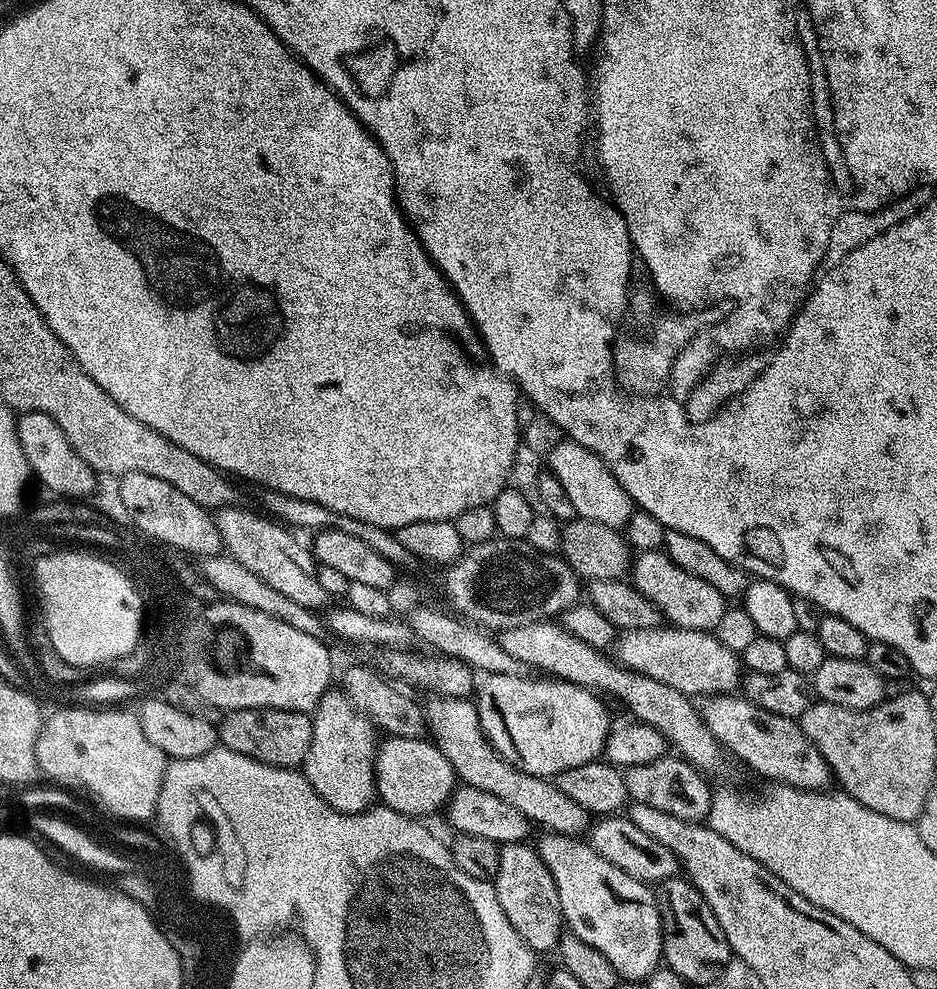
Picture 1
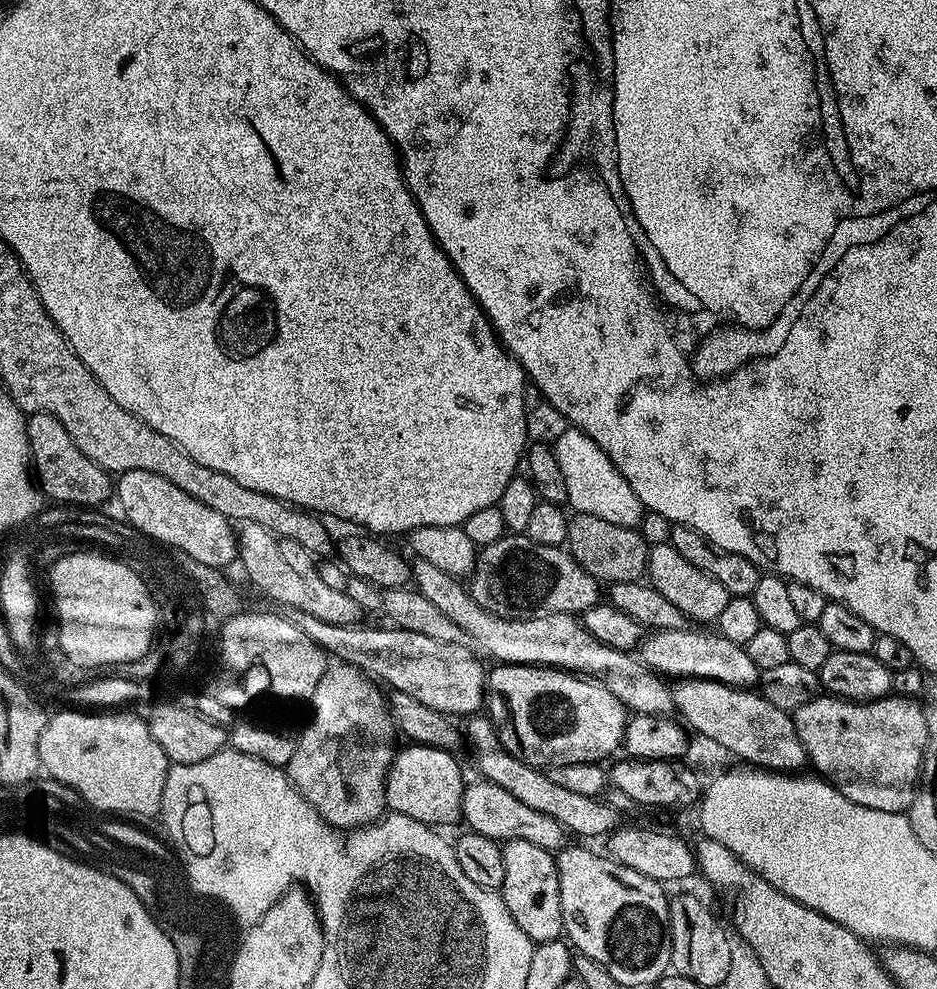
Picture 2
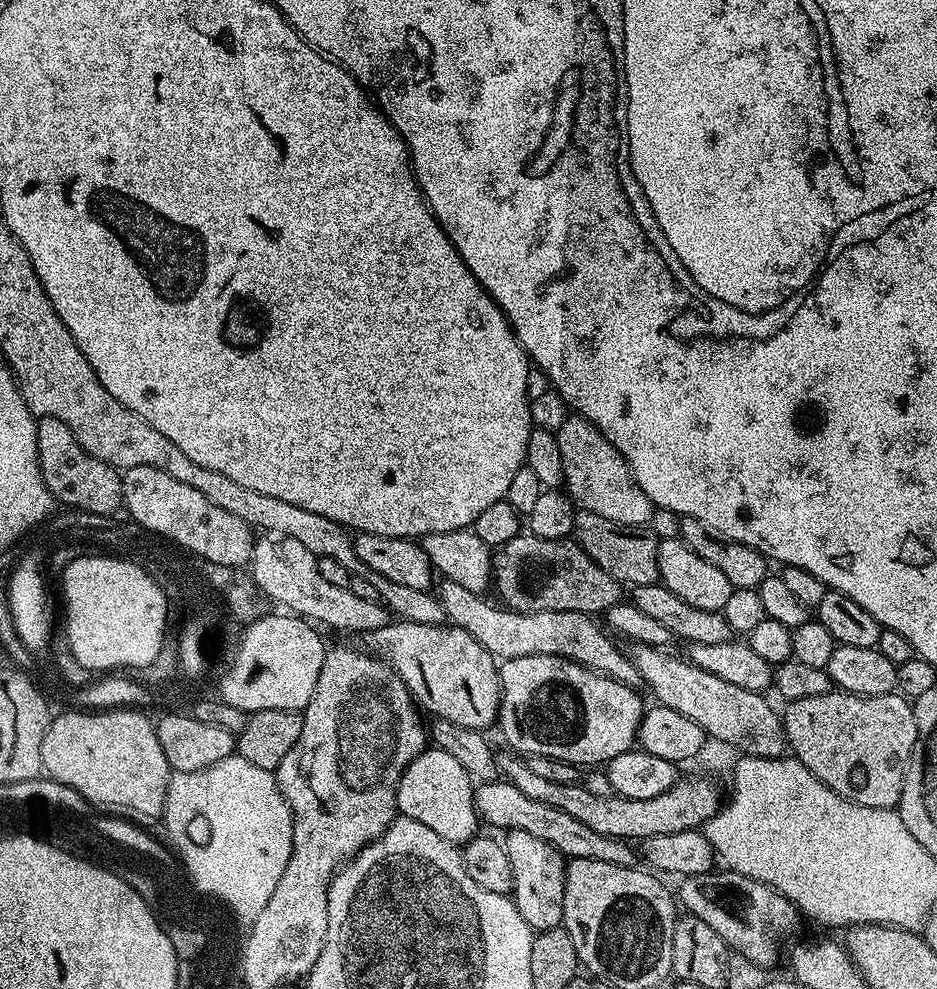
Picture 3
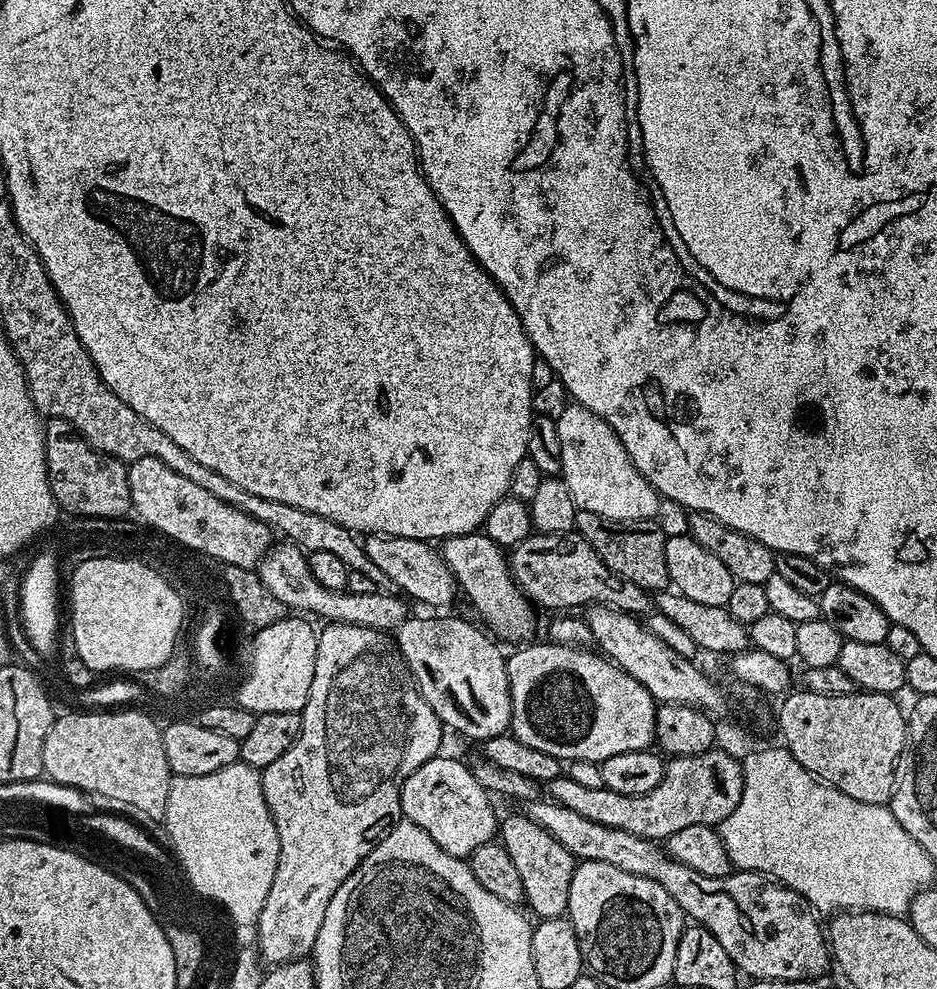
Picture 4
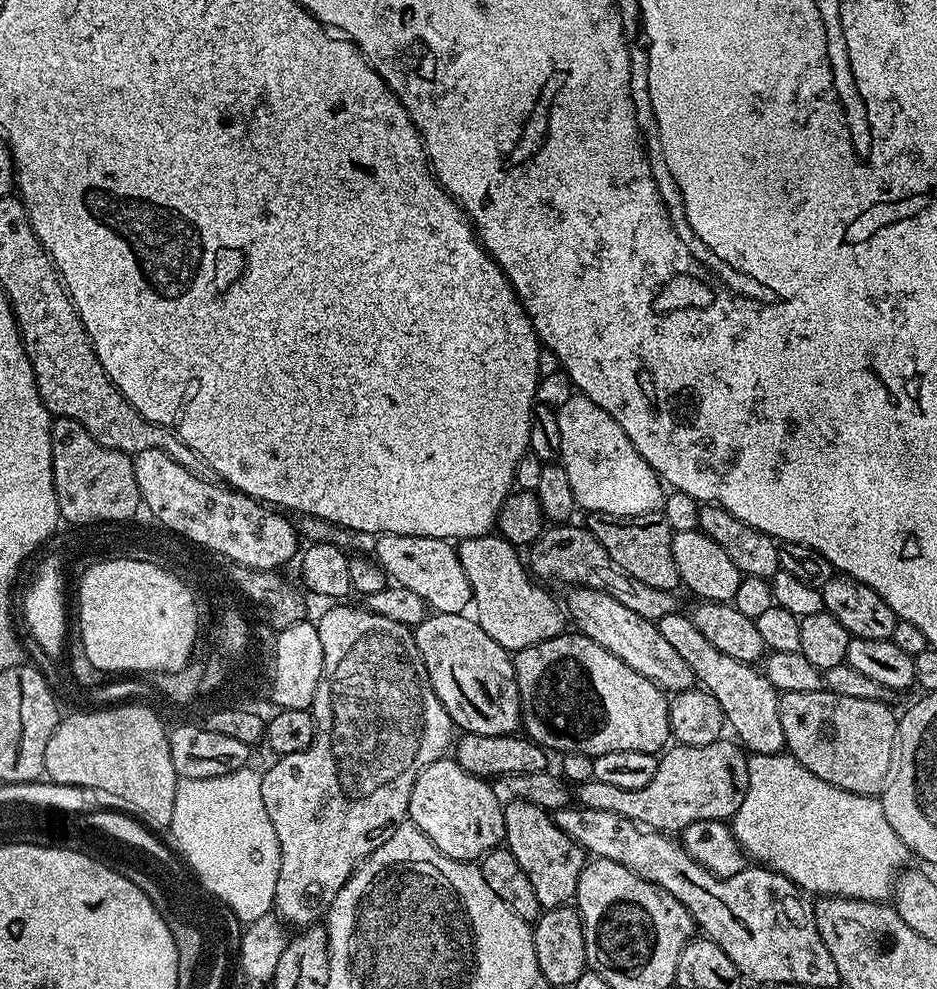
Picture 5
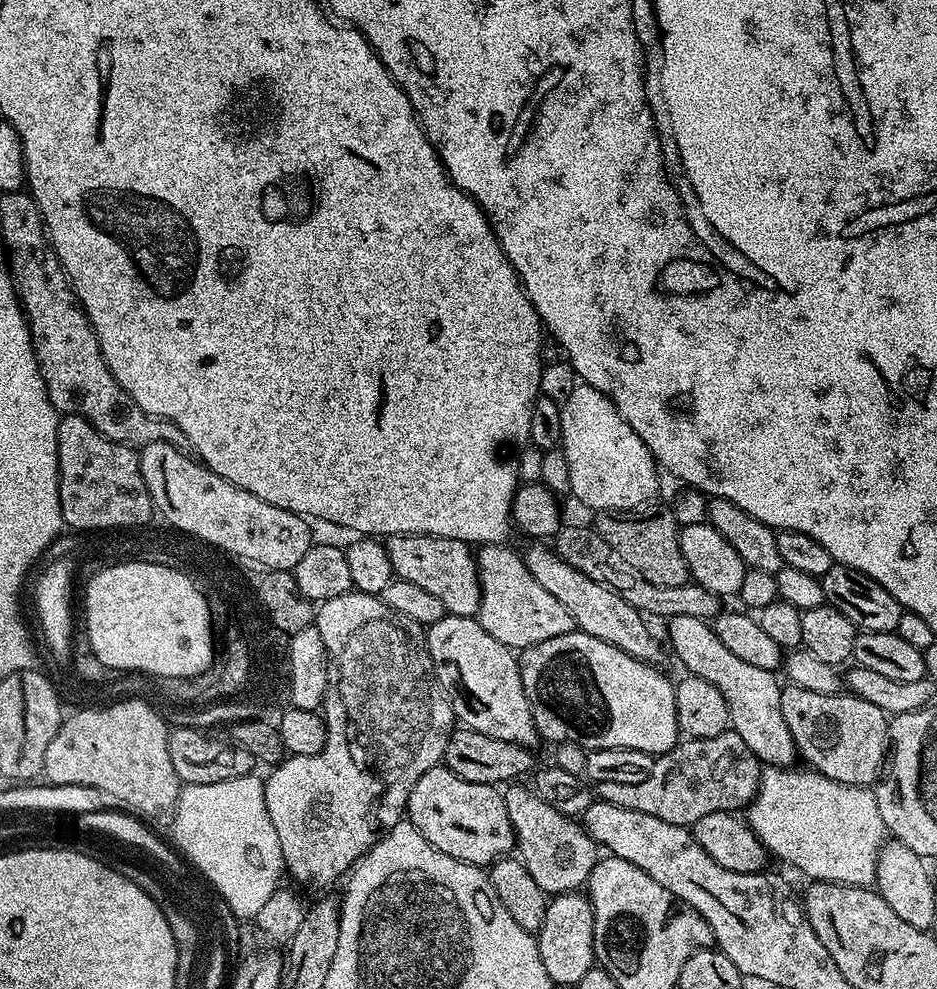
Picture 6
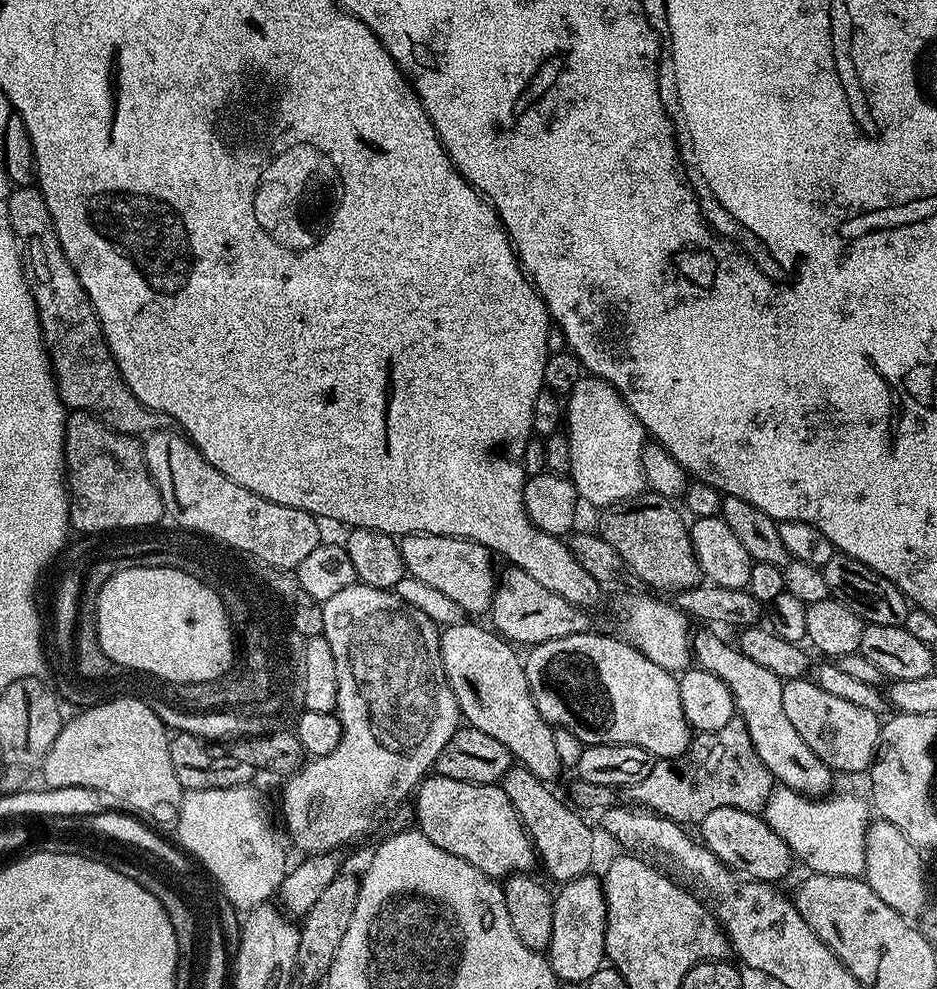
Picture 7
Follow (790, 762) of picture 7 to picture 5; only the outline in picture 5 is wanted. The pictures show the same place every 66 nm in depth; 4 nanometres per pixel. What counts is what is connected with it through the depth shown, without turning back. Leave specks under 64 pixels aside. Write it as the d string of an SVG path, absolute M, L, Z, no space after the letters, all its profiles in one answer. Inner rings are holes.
M677 610L666 614L658 622L662 638L674 646L674 651L686 661L686 666L696 675L697 681L705 692L718 698L718 706L722 706L724 719L736 731L735 739L749 753L774 754L784 752L784 735L782 734L782 718L780 717L781 693L764 677L759 667L738 662L738 658L729 658L722 650L714 650L710 642L699 633L692 620Z

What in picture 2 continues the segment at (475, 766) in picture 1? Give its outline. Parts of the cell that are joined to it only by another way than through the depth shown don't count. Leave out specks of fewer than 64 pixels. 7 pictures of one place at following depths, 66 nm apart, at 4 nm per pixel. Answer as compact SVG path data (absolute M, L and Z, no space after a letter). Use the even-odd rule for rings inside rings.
M473 714L467 717L466 724L468 724L466 740L467 743L468 740L472 743L472 756L476 759L477 770L480 771L477 773L483 779L494 782L494 786L502 786L502 790L510 790L510 794L514 794L514 798L518 798L518 802L522 802L525 806L539 810L542 814L550 814L550 818L554 818L554 822L561 824L573 837L600 836L600 838L604 838L615 828L621 827L622 814L611 803L603 804L603 799L595 796L574 794L574 790L566 790L566 786L558 786L558 782L554 782L554 778L550 778L547 771L538 769L533 764L528 764L526 761L518 759L514 754L510 754L510 750L506 750L506 746L502 746L500 736L496 733L495 723L487 715Z

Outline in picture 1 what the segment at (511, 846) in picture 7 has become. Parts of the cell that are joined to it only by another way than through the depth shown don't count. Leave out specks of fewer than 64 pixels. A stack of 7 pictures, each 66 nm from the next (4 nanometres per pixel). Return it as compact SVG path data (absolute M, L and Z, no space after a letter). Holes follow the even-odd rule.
M388 736L387 739L376 749L376 796L381 800L383 807L392 808L396 812L401 812L404 816L413 818L428 818L431 812L436 812L445 807L448 801L452 799L452 793L457 787L458 781L450 762L438 750L431 739L421 738L398 738L397 736Z

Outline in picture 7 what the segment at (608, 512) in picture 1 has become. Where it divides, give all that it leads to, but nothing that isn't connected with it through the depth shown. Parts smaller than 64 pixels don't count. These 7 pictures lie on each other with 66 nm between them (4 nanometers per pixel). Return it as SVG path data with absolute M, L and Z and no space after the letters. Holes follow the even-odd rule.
M591 374L582 376L566 398L564 426L570 442L571 470L568 476L579 497L599 508L605 508L643 493L646 485L644 471L641 468L641 455L644 453L646 433L637 416L626 406L616 388Z

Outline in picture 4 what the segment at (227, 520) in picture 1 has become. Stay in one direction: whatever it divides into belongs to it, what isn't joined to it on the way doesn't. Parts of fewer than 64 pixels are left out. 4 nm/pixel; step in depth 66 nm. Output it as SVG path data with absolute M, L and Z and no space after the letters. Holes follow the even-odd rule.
M280 542L268 549L268 553L262 557L258 565L258 573L261 582L267 590L274 594L288 610L297 608L297 613L313 612L321 616L321 621L334 624L353 624L354 626L366 626L379 632L391 633L400 627L403 620L409 619L410 611L404 603L405 597L391 592L371 592L370 594L354 594L350 591L331 592L326 586L321 586L310 574L308 557L291 542Z

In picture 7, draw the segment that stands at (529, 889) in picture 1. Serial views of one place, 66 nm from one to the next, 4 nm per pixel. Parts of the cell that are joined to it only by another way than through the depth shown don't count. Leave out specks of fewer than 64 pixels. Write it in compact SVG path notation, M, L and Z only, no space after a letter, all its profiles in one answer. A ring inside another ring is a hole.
M513 766L505 774L502 787L506 798L514 806L518 818L524 824L524 831L532 839L536 849L539 867L544 867L556 882L573 880L585 875L592 864L592 855L596 852L596 840L592 837L592 828L583 820L581 813L571 804L560 800L551 792L549 785L540 780L531 770L523 766Z

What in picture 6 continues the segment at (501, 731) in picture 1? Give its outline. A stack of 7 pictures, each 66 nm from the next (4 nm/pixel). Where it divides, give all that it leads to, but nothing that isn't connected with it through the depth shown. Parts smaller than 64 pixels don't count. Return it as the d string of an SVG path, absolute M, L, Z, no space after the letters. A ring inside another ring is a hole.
M573 630L558 638L550 638L519 653L522 686L530 702L537 737L552 744L577 744L583 750L598 748L629 748L631 752L647 752L655 758L675 748L682 733L676 713L676 689L659 667L644 664L638 658L594 638Z

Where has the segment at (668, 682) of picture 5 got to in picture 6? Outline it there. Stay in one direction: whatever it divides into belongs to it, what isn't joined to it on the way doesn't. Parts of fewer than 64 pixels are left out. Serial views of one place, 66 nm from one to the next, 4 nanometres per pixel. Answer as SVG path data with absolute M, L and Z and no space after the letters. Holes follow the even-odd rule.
M532 547L536 548L523 553L530 574L534 574L534 578L538 578L538 583L547 592L554 594L554 598L558 598L558 602L562 602L566 610L570 610L570 618L579 631L590 634L594 638L602 638L602 642L610 642L610 646L618 646L618 650L638 658L644 664L656 666L661 663L659 660L663 658L664 652L666 656L665 645L663 643L660 645L656 641L655 634L648 629L649 621L641 612L634 610L634 606L626 602L626 598L586 578L582 570L574 570L574 566L570 566L560 556L557 556L551 547Z

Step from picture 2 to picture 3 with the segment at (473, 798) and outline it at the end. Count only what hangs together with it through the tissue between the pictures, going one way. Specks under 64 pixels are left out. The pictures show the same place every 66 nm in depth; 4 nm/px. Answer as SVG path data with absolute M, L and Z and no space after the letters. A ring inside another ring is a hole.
M506 779L477 783L474 791L476 815L485 825L493 824L496 828L504 828L503 830L526 830L526 834L534 834L534 838L542 838L542 842L550 842L550 846L554 846L554 850L558 850L566 858L590 858L598 862L617 864L623 868L633 867L637 863L638 856L631 843L615 840L606 834L598 834L597 831L590 830L590 826L578 822L578 818L566 814L564 810L546 806L546 802L538 802L534 798L526 798L526 794L518 790L518 786Z

